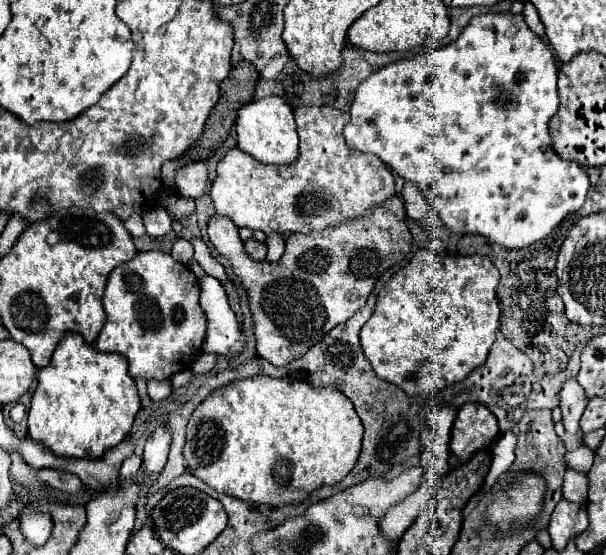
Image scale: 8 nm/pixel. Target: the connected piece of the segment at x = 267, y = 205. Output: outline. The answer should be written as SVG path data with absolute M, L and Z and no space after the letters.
M300 106L294 110L298 136L300 136L300 156L294 164L288 166L272 166L262 164L242 152L240 148L228 150L224 160L218 164L218 176L210 188L210 198L218 214L234 220L236 226L246 226L252 230L262 230L266 236L270 234L294 234L294 232L320 232L330 226L338 226L346 220L358 220L366 216L374 206L384 204L396 194L394 176L386 164L382 164L376 156L354 152L346 146L342 130L350 118L348 112L336 110L332 106Z

